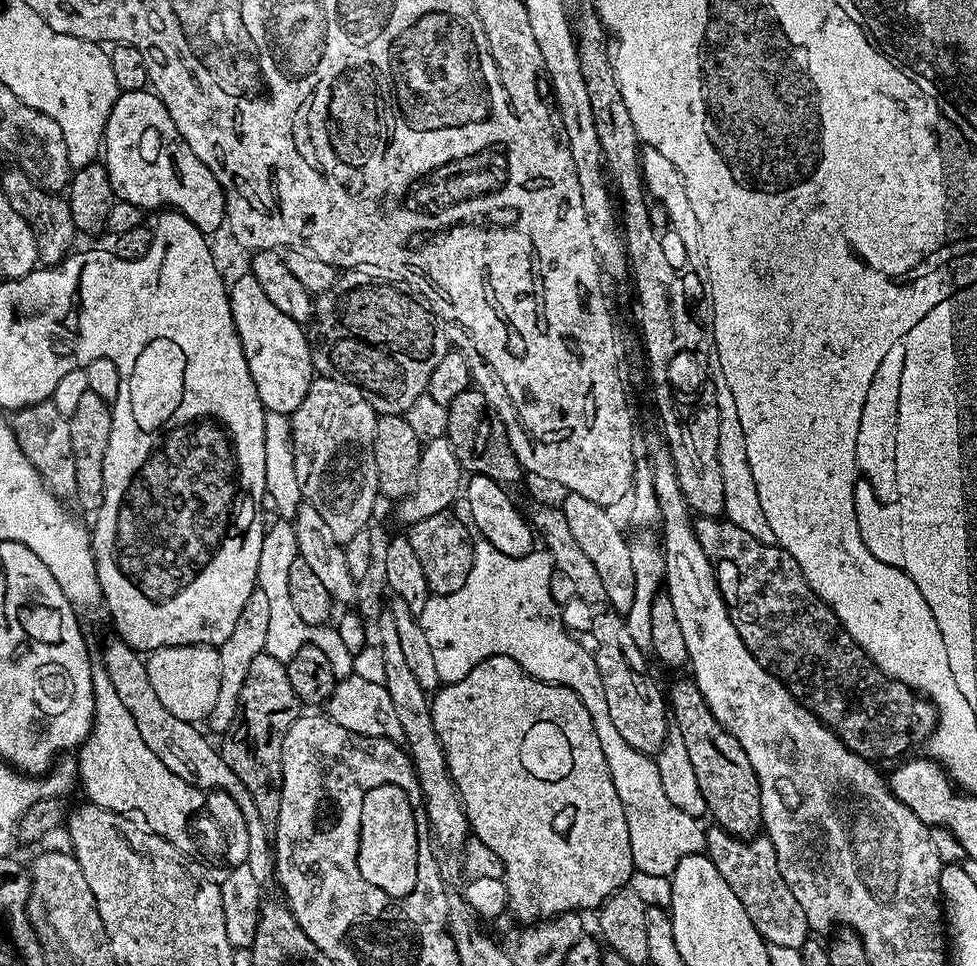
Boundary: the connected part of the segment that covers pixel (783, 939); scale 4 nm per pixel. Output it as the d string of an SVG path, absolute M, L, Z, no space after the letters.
M717 826L709 827L706 833L706 855L714 862L718 874L726 878L738 902L742 902L742 910L750 914L750 922L754 922L760 937L769 945L801 949L810 936L806 915L779 873L775 848L767 834L741 838Z

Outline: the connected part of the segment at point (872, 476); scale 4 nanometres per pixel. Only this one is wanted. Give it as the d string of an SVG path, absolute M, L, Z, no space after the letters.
M903 340L894 342L894 346L888 350L878 362L874 370L874 378L870 378L870 390L866 390L866 406L862 406L862 422L858 422L858 438L854 458L856 459L857 473L870 482L870 490L881 498L896 496L896 467L894 466L894 442L896 441L896 423L898 422L898 390L902 390L902 374L900 369L906 358L906 346Z

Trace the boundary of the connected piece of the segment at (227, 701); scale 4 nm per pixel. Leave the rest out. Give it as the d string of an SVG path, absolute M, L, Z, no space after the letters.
M256 587L250 598L246 598L246 606L242 606L242 614L238 614L238 622L234 622L232 633L219 641L220 685L214 710L206 718L209 733L227 733L229 726L234 722L236 711L240 709L240 691L246 682L246 674L250 674L250 662L254 662L254 658L258 658L258 654L264 651L266 634L272 625L272 608L268 604L269 601L270 598L266 598L263 587Z

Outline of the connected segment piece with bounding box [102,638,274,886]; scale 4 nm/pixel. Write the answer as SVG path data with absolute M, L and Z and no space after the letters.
M111 638L104 644L104 660L102 666L114 682L114 690L118 692L118 698L122 698L126 710L131 712L134 722L138 726L138 734L142 734L142 742L158 754L162 766L170 770L170 774L178 774L187 784L192 784L201 790L215 790L230 794L234 802L238 802L238 810L242 810L242 818L246 818L246 834L250 834L250 854L248 865L254 874L254 879L264 886L274 876L274 844L270 839L269 825L262 822L262 814L258 814L258 806L254 806L254 798L250 798L250 790L238 782L238 774L226 766L226 762L220 757L220 749L215 743L207 740L209 737L203 731L199 732L195 723L180 720L154 694L154 686L150 682L148 665L142 659L141 653L131 648L128 643L119 638Z

